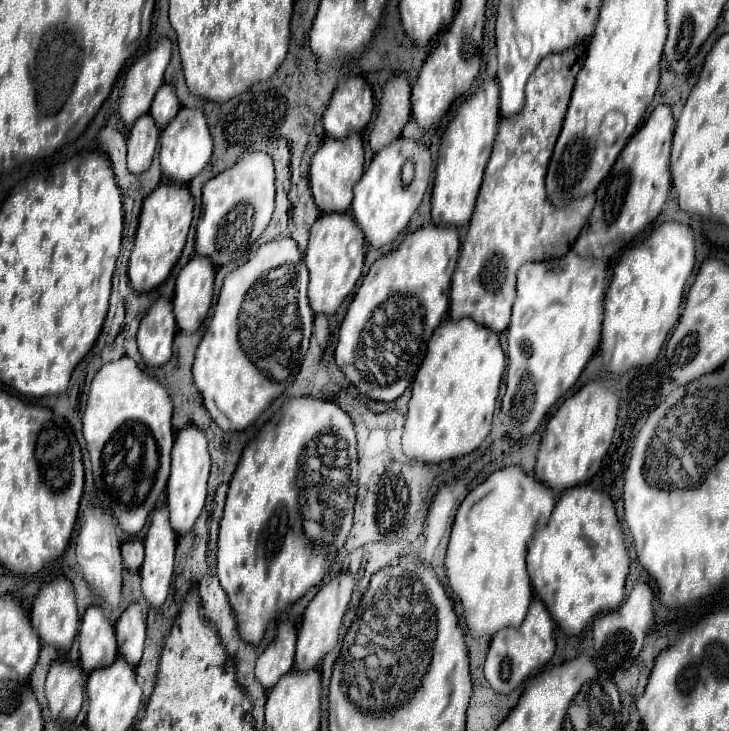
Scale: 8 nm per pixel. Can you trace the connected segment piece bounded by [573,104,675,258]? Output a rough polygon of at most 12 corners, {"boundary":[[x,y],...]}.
{"boundary":[[675,118],[631,136],[573,250],[609,258],[661,214]]}

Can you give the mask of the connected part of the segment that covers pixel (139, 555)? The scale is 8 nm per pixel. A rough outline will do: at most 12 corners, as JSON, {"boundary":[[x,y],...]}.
{"boundary":[[143,542],[121,544],[123,566],[139,570],[143,564]]}

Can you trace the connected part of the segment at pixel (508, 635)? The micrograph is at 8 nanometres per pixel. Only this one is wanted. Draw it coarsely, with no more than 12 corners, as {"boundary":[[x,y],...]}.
{"boundary":[[535,598],[519,628],[493,636],[483,672],[513,692],[555,652],[553,618]]}

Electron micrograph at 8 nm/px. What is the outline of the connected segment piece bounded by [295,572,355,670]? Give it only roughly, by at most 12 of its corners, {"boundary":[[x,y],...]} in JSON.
{"boundary":[[341,572],[303,612],[295,668],[335,648],[355,580]]}

